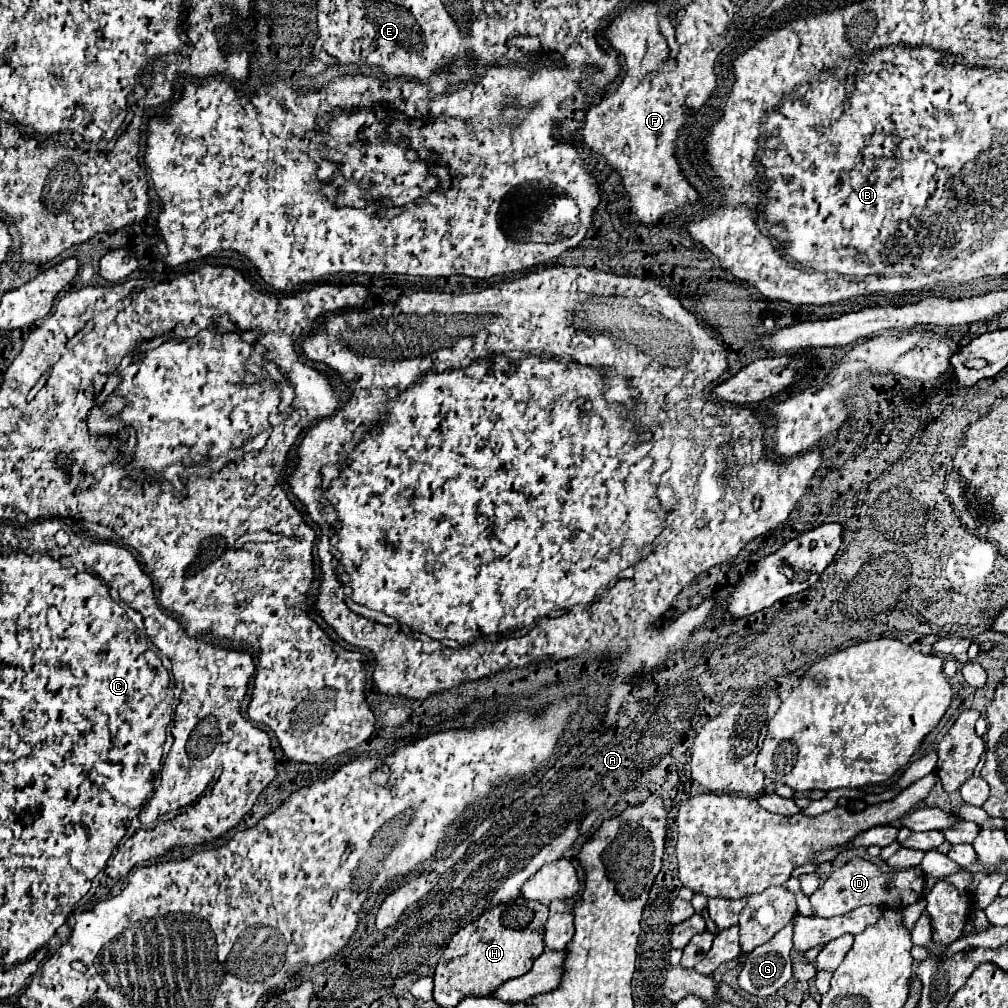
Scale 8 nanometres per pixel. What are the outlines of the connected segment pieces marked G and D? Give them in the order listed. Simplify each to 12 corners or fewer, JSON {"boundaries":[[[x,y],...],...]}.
{"boundaries":[[[792,924],[746,956],[738,986],[770,996],[792,976]],[[866,860],[838,868],[810,896],[816,916],[922,898],[920,866],[882,874]]]}

